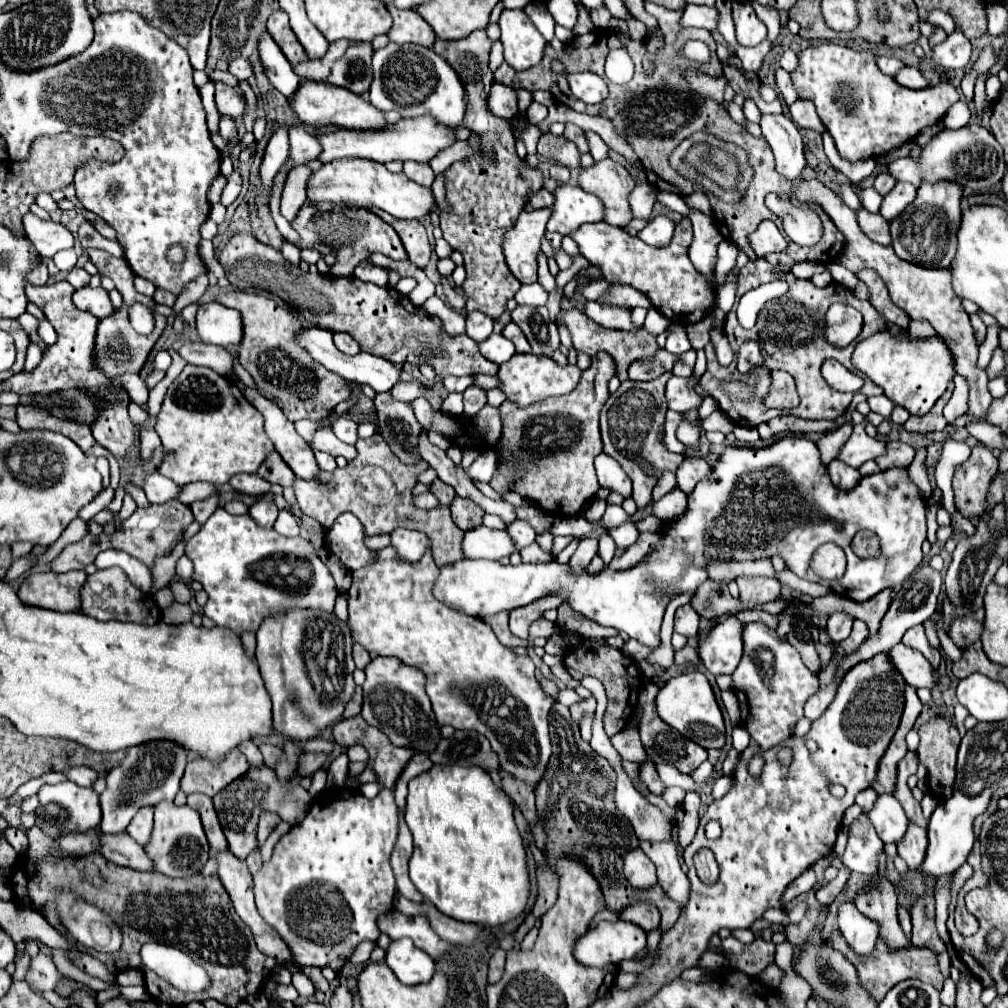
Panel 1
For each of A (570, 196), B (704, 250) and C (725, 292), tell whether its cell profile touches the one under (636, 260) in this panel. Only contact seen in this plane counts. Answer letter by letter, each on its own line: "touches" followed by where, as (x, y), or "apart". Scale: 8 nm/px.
A: touches (585, 223)
B: touches (691, 260)
C: touches (715, 296)

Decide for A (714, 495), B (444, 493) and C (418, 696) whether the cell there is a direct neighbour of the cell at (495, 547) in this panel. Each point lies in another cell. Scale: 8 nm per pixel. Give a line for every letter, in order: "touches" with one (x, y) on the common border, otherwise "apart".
A: touches (483, 559)
B: apart
C: apart

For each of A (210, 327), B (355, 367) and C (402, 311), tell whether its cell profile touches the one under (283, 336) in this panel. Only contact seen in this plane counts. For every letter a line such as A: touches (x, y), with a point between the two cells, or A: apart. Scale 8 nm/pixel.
A: touches (236, 312)
B: touches (315, 359)
C: touches (258, 291)

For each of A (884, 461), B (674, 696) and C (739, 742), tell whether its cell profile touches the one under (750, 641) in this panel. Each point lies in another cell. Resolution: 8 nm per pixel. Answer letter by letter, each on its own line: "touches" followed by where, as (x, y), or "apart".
A: apart
B: apart
C: touches (746, 730)

